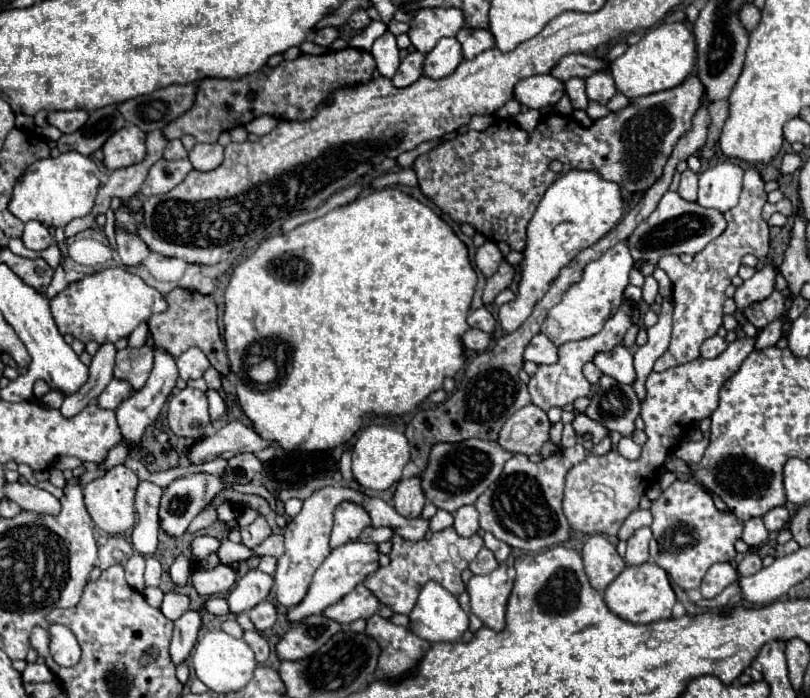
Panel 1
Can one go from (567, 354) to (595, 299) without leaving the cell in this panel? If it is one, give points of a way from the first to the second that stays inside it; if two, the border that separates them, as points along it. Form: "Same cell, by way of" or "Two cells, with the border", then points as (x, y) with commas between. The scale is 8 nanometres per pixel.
Two cells, with the border (557, 347), (571, 341), (588, 339), (590, 336), (595, 336), (598, 332), (601, 332), (604, 324), (612, 316), (616, 315), (623, 301)

